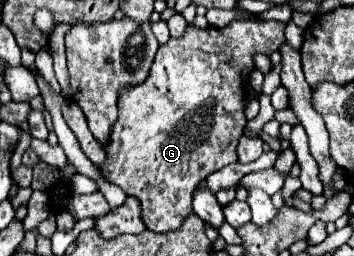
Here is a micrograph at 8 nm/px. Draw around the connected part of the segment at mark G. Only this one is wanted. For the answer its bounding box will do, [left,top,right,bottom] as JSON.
[96,20,286,238]

